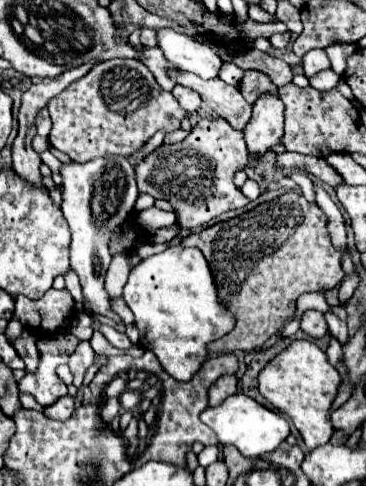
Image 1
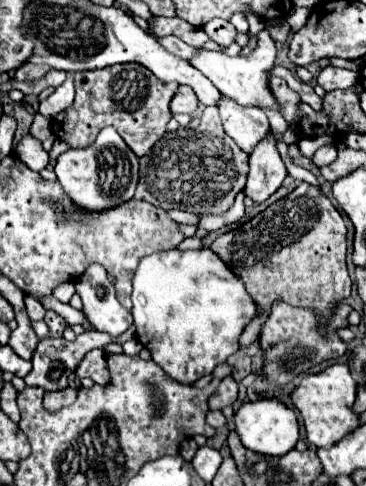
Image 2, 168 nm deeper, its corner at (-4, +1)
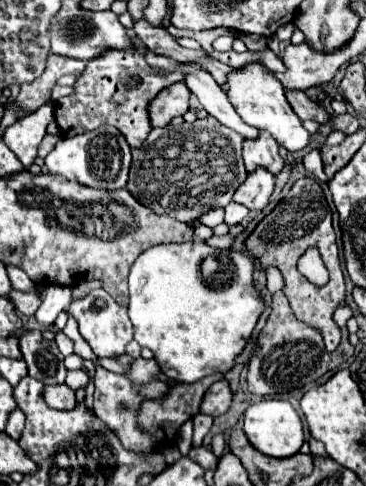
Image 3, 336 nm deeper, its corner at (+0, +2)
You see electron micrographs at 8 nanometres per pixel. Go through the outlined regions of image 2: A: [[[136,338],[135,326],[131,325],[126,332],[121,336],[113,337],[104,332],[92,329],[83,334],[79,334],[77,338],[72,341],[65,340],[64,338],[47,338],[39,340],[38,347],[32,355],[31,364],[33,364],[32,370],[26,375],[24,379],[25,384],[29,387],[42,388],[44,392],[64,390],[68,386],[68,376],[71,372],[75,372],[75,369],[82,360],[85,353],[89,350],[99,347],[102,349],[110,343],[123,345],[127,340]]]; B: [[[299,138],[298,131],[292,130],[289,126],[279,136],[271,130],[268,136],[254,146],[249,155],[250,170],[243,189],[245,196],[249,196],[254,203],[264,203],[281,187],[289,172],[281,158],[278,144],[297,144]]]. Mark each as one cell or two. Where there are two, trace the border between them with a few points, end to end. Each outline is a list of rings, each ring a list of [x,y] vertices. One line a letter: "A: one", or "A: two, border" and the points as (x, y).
A: one
B: one

